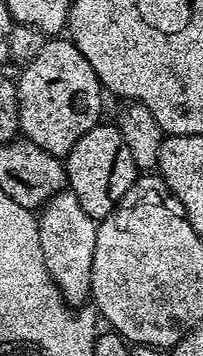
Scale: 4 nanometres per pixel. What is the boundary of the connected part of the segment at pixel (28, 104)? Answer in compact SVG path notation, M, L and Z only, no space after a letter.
M55 36L44 41L41 52L33 56L33 60L22 67L17 75L16 98L19 101L20 131L22 137L28 138L37 148L45 148L45 152L65 156L94 126L100 125L99 113L103 110L105 91L99 83L97 72L89 65L89 60L81 56L81 52L71 43L70 37Z

